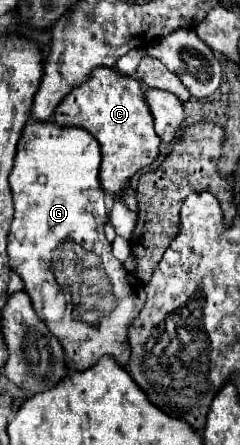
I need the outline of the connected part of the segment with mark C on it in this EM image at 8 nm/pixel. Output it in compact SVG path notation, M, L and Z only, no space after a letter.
M96 68L90 80L76 86L54 112L54 122L60 126L80 126L88 130L102 148L100 182L110 194L118 194L130 178L158 156L160 136L154 130L154 118L144 98L142 82L132 76L122 76L114 68Z

